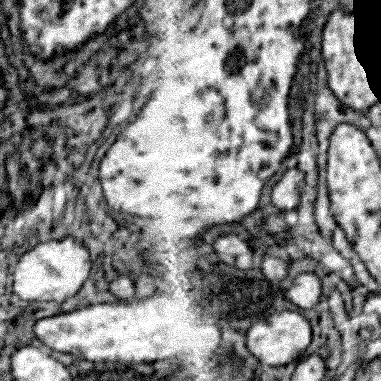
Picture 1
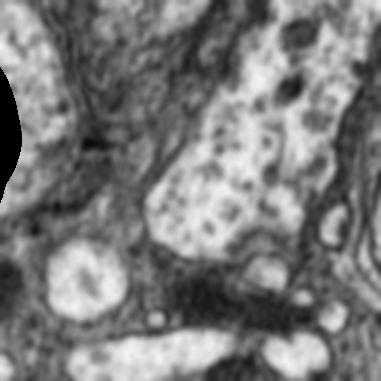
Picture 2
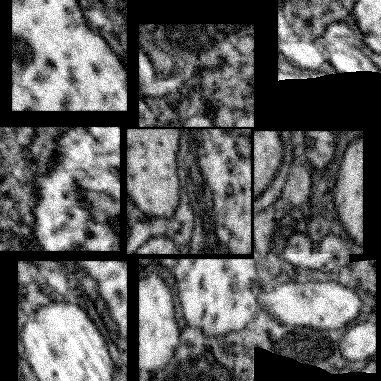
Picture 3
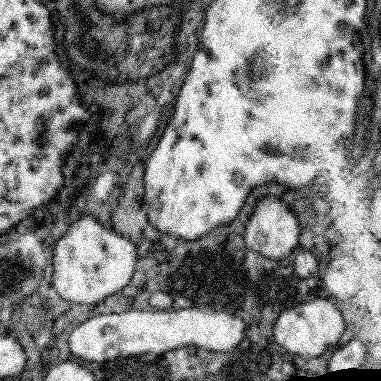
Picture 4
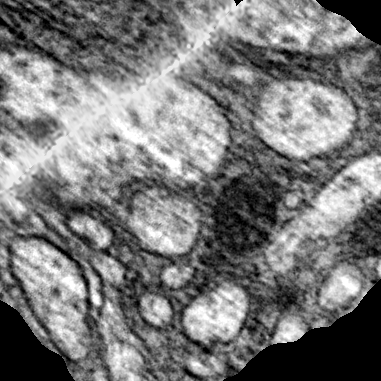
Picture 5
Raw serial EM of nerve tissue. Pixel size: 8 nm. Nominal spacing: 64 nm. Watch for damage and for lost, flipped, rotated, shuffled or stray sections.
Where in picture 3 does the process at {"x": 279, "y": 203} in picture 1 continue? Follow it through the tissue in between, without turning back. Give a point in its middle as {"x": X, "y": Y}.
{"x": 321, "y": 144}

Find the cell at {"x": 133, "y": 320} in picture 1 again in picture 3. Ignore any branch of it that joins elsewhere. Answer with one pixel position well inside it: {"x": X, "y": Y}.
{"x": 329, "y": 305}

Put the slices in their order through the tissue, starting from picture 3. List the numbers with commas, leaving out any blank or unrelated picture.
3, 5, 4, 2, 1

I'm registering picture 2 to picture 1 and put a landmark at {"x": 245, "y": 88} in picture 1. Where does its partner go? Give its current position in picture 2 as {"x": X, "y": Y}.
{"x": 302, "y": 108}

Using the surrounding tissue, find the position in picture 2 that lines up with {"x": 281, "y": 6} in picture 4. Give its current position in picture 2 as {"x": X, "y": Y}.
{"x": 305, "y": 30}

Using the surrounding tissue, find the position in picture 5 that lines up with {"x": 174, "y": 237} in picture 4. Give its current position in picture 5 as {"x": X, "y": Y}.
{"x": 228, "y": 158}

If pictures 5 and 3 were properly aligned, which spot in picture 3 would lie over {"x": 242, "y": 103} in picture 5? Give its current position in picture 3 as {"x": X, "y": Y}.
{"x": 36, "y": 304}

